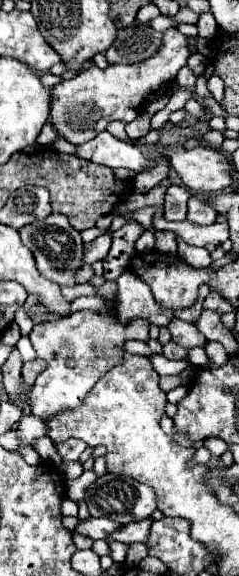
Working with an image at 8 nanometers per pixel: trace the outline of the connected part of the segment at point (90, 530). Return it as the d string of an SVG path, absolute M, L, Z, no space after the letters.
M85 519L85 521L79 521L77 527L73 529L75 533L79 535L85 535L85 537L91 537L91 539L107 539L109 533L113 533L113 529L117 529L119 525L113 523L113 521L103 521L103 519Z

